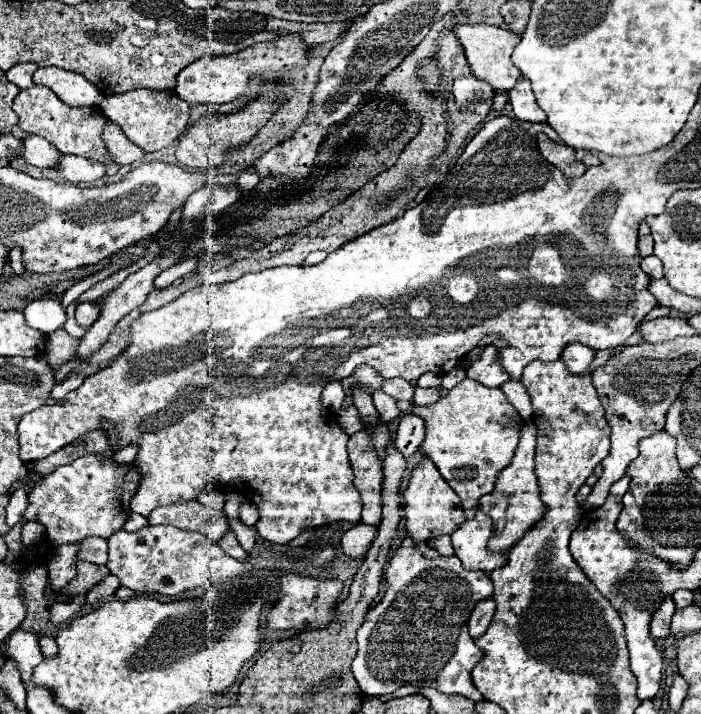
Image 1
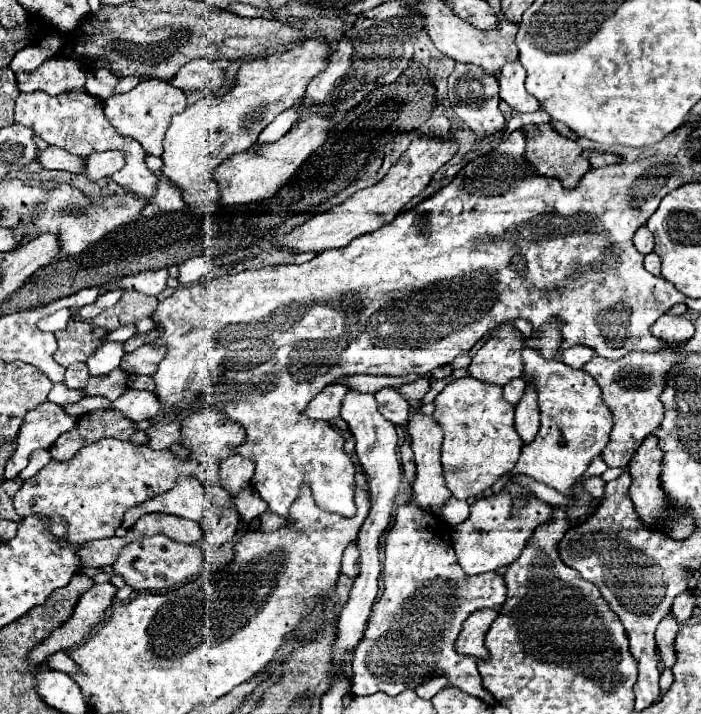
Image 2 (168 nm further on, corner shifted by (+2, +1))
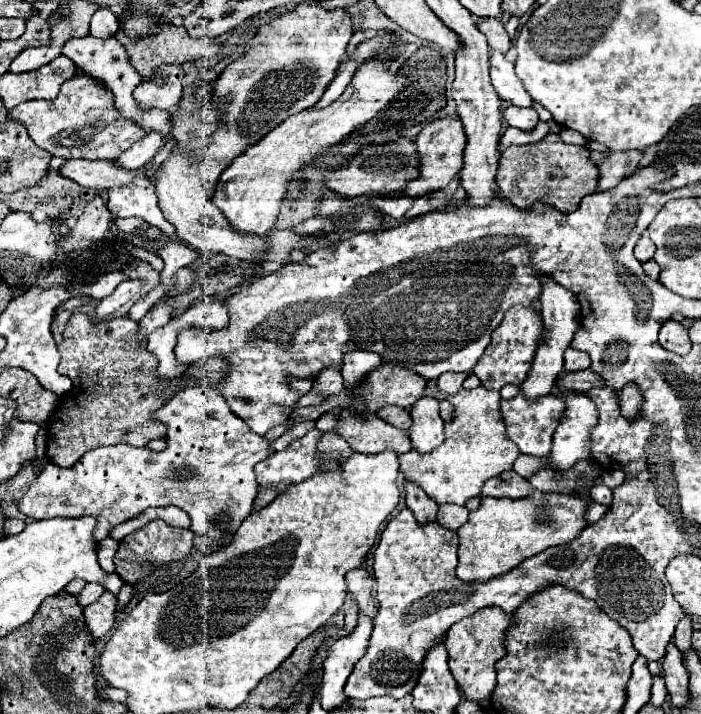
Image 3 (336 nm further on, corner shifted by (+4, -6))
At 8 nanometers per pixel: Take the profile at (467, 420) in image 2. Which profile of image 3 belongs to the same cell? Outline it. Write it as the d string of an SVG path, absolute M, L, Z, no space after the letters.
M478 386L474 390L460 390L450 396L454 406L454 420L446 424L446 440L430 454L420 454L415 449L398 456L399 469L408 482L420 486L438 504L464 506L466 500L480 496L488 478L512 470L514 460L520 456L514 442L506 438L506 426L500 416L500 392Z

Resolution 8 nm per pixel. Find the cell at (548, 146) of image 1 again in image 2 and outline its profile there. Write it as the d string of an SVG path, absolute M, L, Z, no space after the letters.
M548 123L544 125L526 125L528 135L526 159L542 175L556 177L564 187L576 187L582 175L590 169L588 159L580 153L580 145L572 139L560 137Z

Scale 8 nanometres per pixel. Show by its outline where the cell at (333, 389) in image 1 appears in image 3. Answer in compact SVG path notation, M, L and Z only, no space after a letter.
M188 386L182 392L178 392L170 402L166 402L156 414L160 422L168 426L166 442L168 446L162 452L152 452L150 448L132 448L132 446L106 446L106 448L94 448L84 458L80 458L72 468L60 468L54 464L48 464L30 486L28 494L20 500L20 512L24 512L30 518L42 520L42 518L56 518L56 516L94 516L98 520L98 526L94 530L96 540L108 536L110 528L130 520L138 514L142 514L150 506L178 506L184 512L188 512L192 520L192 530L196 534L208 536L210 540L222 540L230 538L234 530L246 520L246 516L252 512L254 498L258 494L258 482L254 476L254 464L262 462L266 456L270 456L276 450L286 450L292 440L302 438L306 432L314 428L314 422L302 422L294 424L286 434L276 438L274 442L268 442L264 436L254 434L244 420L232 414L228 408L224 396L214 386Z

